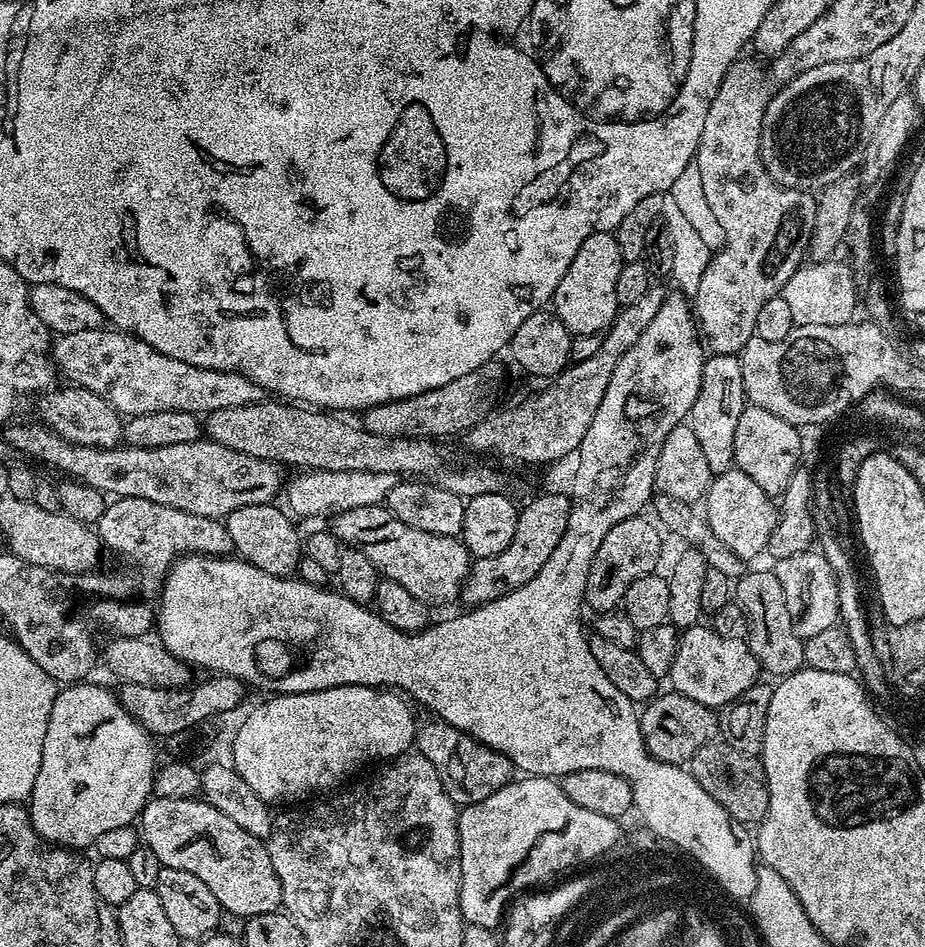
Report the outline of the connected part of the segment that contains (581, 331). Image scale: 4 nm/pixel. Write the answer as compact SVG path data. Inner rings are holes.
M595 232L578 246L570 270L562 274L558 290L550 304L556 316L566 326L573 337L580 335L600 336L612 327L617 312L621 309L618 302L618 274L625 264L622 254L618 254L618 242L612 232Z

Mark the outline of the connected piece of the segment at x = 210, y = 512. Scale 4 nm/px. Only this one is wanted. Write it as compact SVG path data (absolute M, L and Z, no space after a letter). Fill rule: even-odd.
M16 423L5 427L9 428L2 432L2 439L14 446L21 457L29 456L24 458L57 468L65 472L65 477L94 486L99 492L113 492L113 497L146 498L162 506L174 506L174 510L186 510L186 514L202 514L202 518L223 521L234 514L234 510L242 510L242 506L271 504L286 484L285 469L281 465L250 454L238 454L238 450L230 450L207 438L157 448L90 448L62 439L41 423Z

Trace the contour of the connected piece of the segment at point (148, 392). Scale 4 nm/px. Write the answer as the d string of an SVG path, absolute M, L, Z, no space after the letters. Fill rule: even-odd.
M105 326L98 330L78 330L78 334L56 336L52 341L52 363L59 375L77 388L85 388L98 398L106 398L121 417L131 418L162 410L182 410L207 414L229 406L265 403L262 386L237 372L202 370L170 358L136 336Z

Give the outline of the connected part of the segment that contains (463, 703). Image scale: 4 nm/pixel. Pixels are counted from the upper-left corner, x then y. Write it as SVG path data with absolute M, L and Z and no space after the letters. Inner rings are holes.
M683 294L675 295L665 295L662 306L658 310L658 314L654 314L650 326L646 326L646 330L642 330L642 336L638 338L638 342L634 342L634 346L630 346L630 350L626 350L622 354L618 366L614 369L614 375L610 377L610 386L606 386L606 394L602 397L602 403L598 406L598 414L594 414L594 422L590 422L590 430L586 430L586 438L582 438L578 455L575 457L575 460L577 459L576 477L572 480L572 492L570 491L572 509L570 510L570 518L566 522L566 534L562 534L562 542L558 542L558 546L554 546L554 554L550 554L550 558L546 558L542 570L538 570L538 574L534 574L534 578L530 578L530 582L526 582L526 586L518 586L518 590L514 590L494 602L469 607L464 610L468 612L454 617L453 620L444 620L441 624L429 623L428 627L422 632L402 632L394 626L390 626L390 622L382 619L379 612L352 601L344 596L340 590L332 592L333 590L328 588L310 586L306 581L299 578L266 574L262 570L258 570L258 566L247 564L239 558L188 554L173 563L162 581L162 587L159 589L159 592L161 591L160 608L158 604L158 619L155 621L154 628L157 633L160 631L158 640L164 651L169 656L183 660L185 664L195 666L197 669L199 669L198 667L209 668L209 673L233 676L243 680L249 689L261 688L262 691L268 692L264 694L289 696L290 694L306 694L307 692L317 692L318 690L337 688L338 686L370 686L371 688L387 689L395 686L409 701L415 702L417 700L426 711L432 712L428 714L431 714L435 719L442 720L445 724L462 730L467 736L472 736L478 742L493 748L495 752L502 753L510 760L513 769L520 771L521 768L521 773L553 778L565 776L574 770L606 770L610 774L616 774L627 780L629 786L631 786L634 812L635 815L639 815L641 821L644 820L650 827L656 828L658 834L665 836L666 842L674 842L682 845L682 850L696 852L697 858L704 860L704 865L712 868L712 873L720 876L720 881L723 884L728 884L731 892L736 892L736 896L744 896L744 892L748 892L752 887L752 865L758 859L757 853L754 851L753 841L750 836L744 833L747 831L743 827L734 823L732 815L726 810L722 810L722 806L718 806L718 802L714 802L714 798L710 798L710 794L706 794L706 790L702 790L702 786L698 786L698 782L692 777L691 771L685 770L678 764L658 762L647 752L644 748L644 739L640 733L640 717L637 705L628 700L618 690L617 686L614 686L613 682L610 682L610 679L603 674L601 667L598 666L597 659L590 654L588 649L589 637L586 633L584 634L584 624L580 621L580 607L583 609L586 604L584 595L586 594L586 578L590 578L590 562L594 562L594 554L598 554L598 546L602 546L602 538L606 538L606 534L610 534L610 530L614 530L614 526L618 526L618 522L626 522L626 518L639 516L645 511L643 508L647 509L649 507L656 488L656 463L658 462L662 442L666 442L666 434L670 434L670 430L674 430L674 426L687 421L688 412L694 406L694 398L698 398L698 390L702 386L702 366L706 359L706 348L698 335L698 321L690 307L689 297Z

